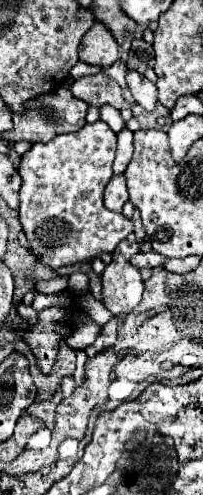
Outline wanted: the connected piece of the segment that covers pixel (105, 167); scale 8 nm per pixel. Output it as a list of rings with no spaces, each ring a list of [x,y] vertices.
[[[105,121],[87,123],[75,133],[57,135],[47,143],[35,143],[29,153],[23,155],[19,173],[23,177],[23,187],[19,191],[19,221],[23,231],[31,243],[31,251],[37,259],[41,259],[47,267],[59,269],[73,263],[81,263],[85,259],[97,261],[101,253],[115,251],[115,247],[133,231],[133,221],[127,221],[121,213],[109,211],[103,205],[103,191],[109,179],[113,177],[111,165],[117,151],[117,135],[109,129]]]

